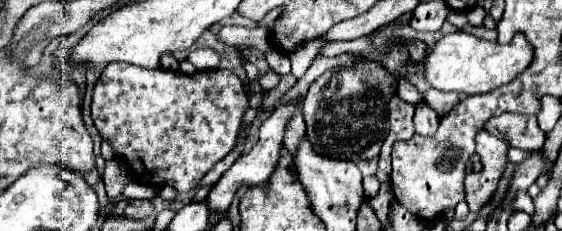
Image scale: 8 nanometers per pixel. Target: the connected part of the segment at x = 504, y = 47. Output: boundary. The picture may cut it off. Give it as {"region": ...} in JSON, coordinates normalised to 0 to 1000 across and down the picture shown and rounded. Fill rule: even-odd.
{"region":[[[810,139],[788,156],[774,216],[763,225],[753,260],[756,338],[770,364],[770,381],[792,398],[813,398],[817,416],[845,416],[867,407],[888,372],[906,364],[920,320],[927,320],[938,286],[945,286],[948,216],[931,147],[916,147],[906,190],[870,182],[827,139]]]}

